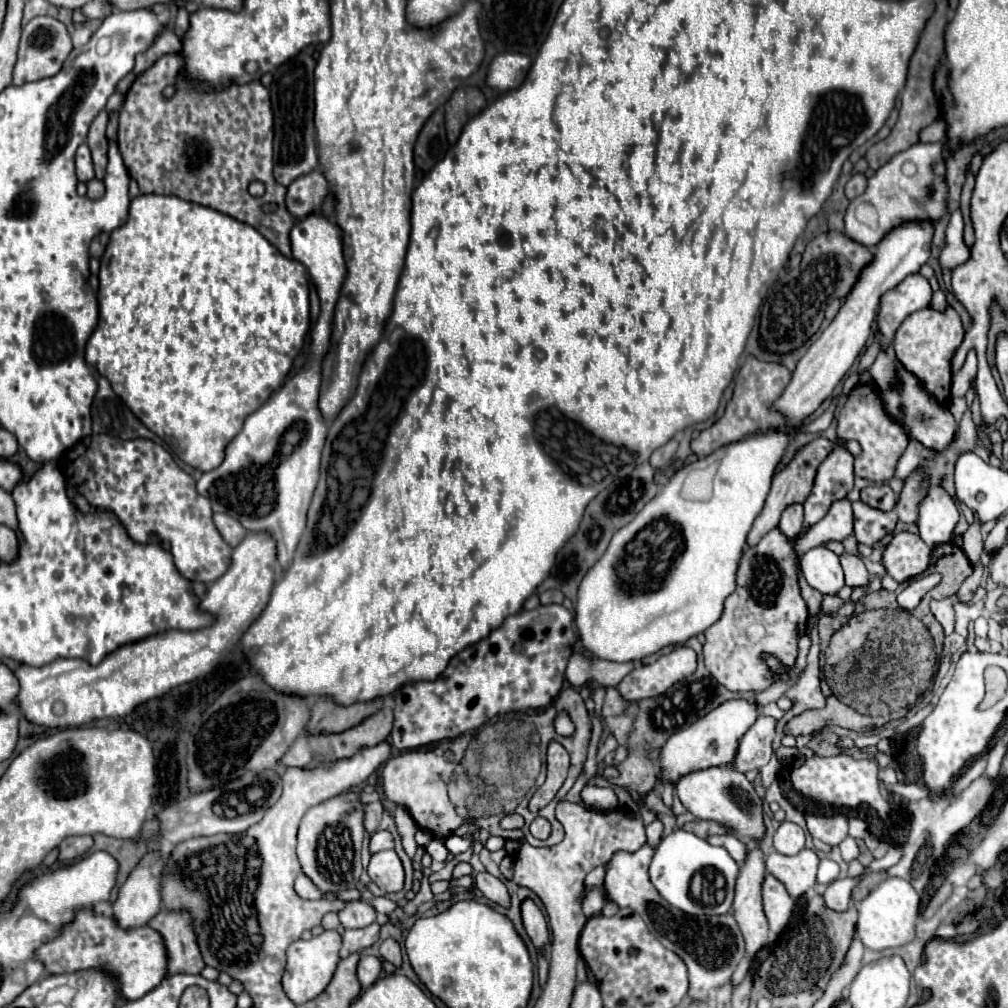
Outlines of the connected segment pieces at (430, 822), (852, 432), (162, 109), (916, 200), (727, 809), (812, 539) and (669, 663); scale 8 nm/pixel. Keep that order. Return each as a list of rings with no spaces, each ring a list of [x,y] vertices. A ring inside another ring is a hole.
[[[442,741],[434,749],[406,751],[398,757],[392,757],[380,769],[380,779],[386,799],[404,807],[414,819],[414,823],[426,829],[432,837],[438,837],[438,827],[460,827],[464,823],[464,819],[456,815],[446,795],[446,779],[450,779],[450,773],[458,765],[462,753],[464,747],[456,747],[452,741]]]
[[[858,385],[852,389],[852,393],[848,395],[846,405],[842,407],[840,415],[838,415],[838,439],[856,439],[862,447],[862,453],[858,457],[854,457],[854,475],[868,479],[872,483],[886,483],[894,477],[894,467],[898,463],[898,459],[902,457],[902,453],[908,447],[908,437],[904,435],[902,427],[896,425],[884,411],[878,395],[872,391],[872,385]]]
[[[164,55],[150,69],[138,75],[126,93],[126,101],[120,111],[118,147],[120,155],[124,155],[124,165],[130,177],[138,181],[140,193],[176,195],[184,201],[216,209],[248,223],[282,255],[292,257],[290,229],[294,225],[294,217],[284,205],[286,187],[276,185],[272,177],[274,113],[268,89],[260,81],[252,81],[246,85],[232,85],[220,93],[198,93],[188,89],[186,83],[176,77],[180,69],[180,55]],[[170,83],[176,85],[176,93],[172,99],[164,99],[162,91]],[[254,179],[266,185],[266,193],[252,199],[248,185]]]
[[[916,143],[914,147],[894,155],[890,163],[882,165],[870,179],[866,191],[856,197],[844,215],[844,235],[854,239],[860,245],[874,247],[892,227],[904,223],[904,221],[918,221],[918,219],[932,219],[938,221],[946,213],[946,179],[944,179],[944,161],[942,161],[942,143],[932,143],[932,145],[922,145]],[[904,163],[914,163],[916,171],[914,175],[904,175],[902,165]],[[934,163],[934,167],[932,167]],[[934,185],[934,197],[930,195],[930,187]],[[858,205],[870,207],[872,213],[878,213],[878,227],[872,227],[868,223],[858,221],[856,217],[856,207]]]
[[[722,765],[722,767],[704,769],[704,771],[694,771],[676,783],[676,793],[682,805],[694,817],[716,821],[742,841],[750,839],[758,845],[764,841],[766,825],[764,825],[764,813],[762,813],[762,799],[754,791],[754,785],[744,777],[744,773],[736,771],[734,767]]]
[[[848,499],[836,501],[826,513],[826,517],[820,519],[816,525],[812,525],[802,539],[798,539],[796,551],[802,555],[812,547],[826,545],[828,541],[844,541],[846,537],[852,535],[852,521],[854,517],[850,509],[850,501]]]
[[[674,647],[672,653],[658,657],[654,663],[638,663],[638,667],[620,681],[618,691],[626,701],[658,697],[676,681],[690,677],[694,671],[696,653],[690,647]]]

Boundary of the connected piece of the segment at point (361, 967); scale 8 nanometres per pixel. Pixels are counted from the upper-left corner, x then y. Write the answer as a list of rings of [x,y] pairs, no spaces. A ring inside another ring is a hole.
[[[362,955],[360,957],[360,963],[358,963],[358,981],[360,981],[360,985],[366,989],[366,987],[370,987],[376,979],[378,979],[378,975],[380,975],[380,971],[382,971],[382,965],[380,965],[380,959],[378,957],[374,957],[374,955]]]

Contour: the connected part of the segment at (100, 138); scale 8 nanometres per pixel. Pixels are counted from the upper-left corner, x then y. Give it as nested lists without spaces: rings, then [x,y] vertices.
[[[100,111],[98,117],[90,125],[90,133],[88,133],[88,141],[86,141],[90,151],[92,151],[96,179],[104,179],[106,165],[108,165],[108,139],[104,135],[106,123],[108,123],[108,113]]]

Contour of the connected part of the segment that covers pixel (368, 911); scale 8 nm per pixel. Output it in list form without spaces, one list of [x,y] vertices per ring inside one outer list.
[[[348,901],[342,911],[338,911],[340,923],[344,929],[358,929],[366,927],[376,921],[376,911],[372,905],[364,901]]]

